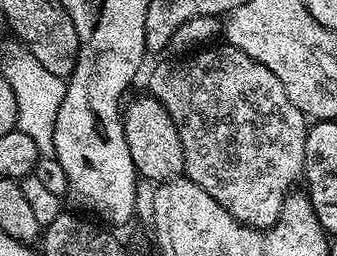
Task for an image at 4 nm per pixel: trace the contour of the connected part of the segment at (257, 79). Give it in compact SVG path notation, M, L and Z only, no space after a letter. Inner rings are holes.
M220 44L220 48L207 46L157 65L147 80L146 91L169 110L173 126L177 126L177 134L181 134L186 179L201 186L209 198L216 200L239 223L256 230L272 228L279 220L283 203L294 189L291 187L300 183L309 120L289 102L289 94L285 94L285 86L281 86L277 74L265 70L261 62L249 58L249 54L231 44Z

